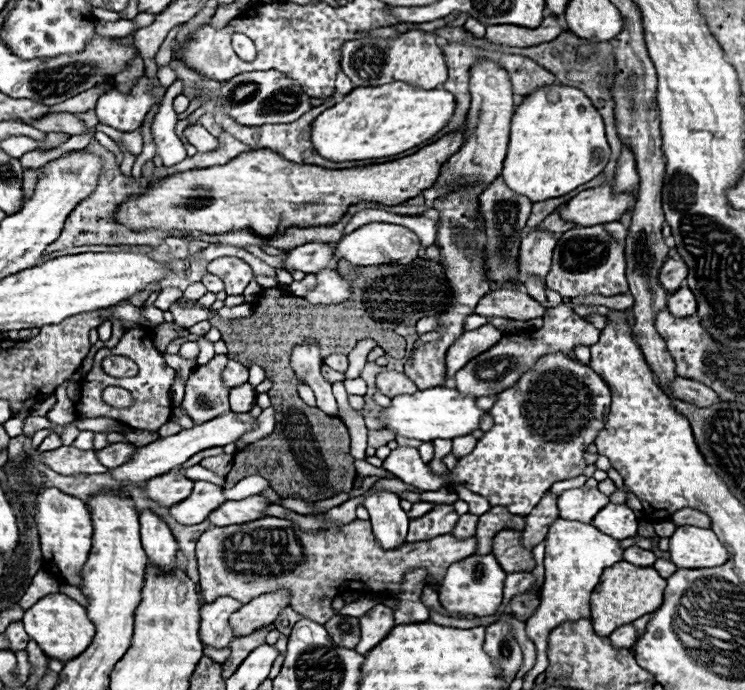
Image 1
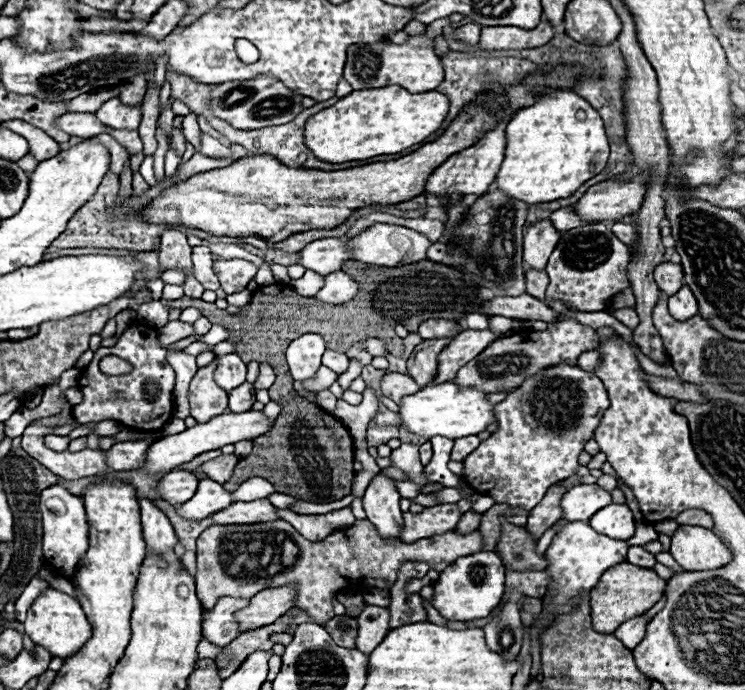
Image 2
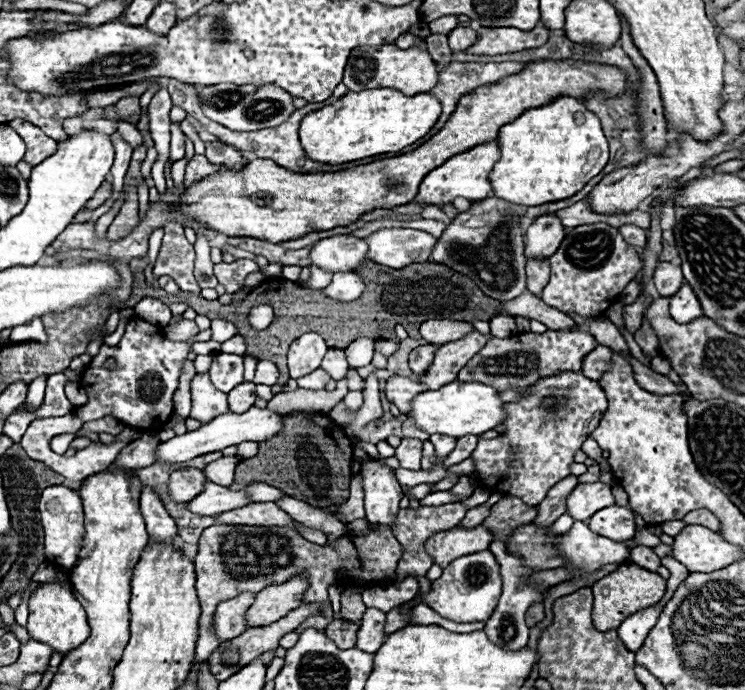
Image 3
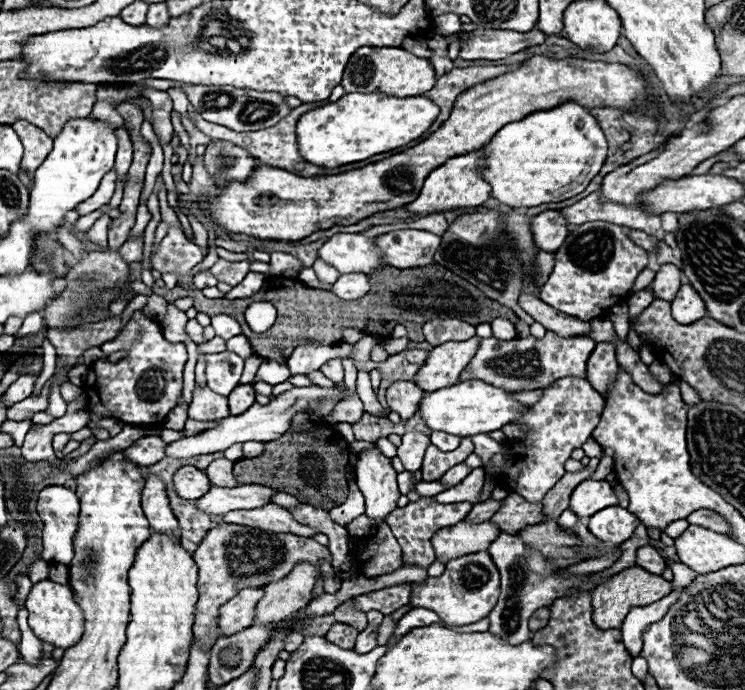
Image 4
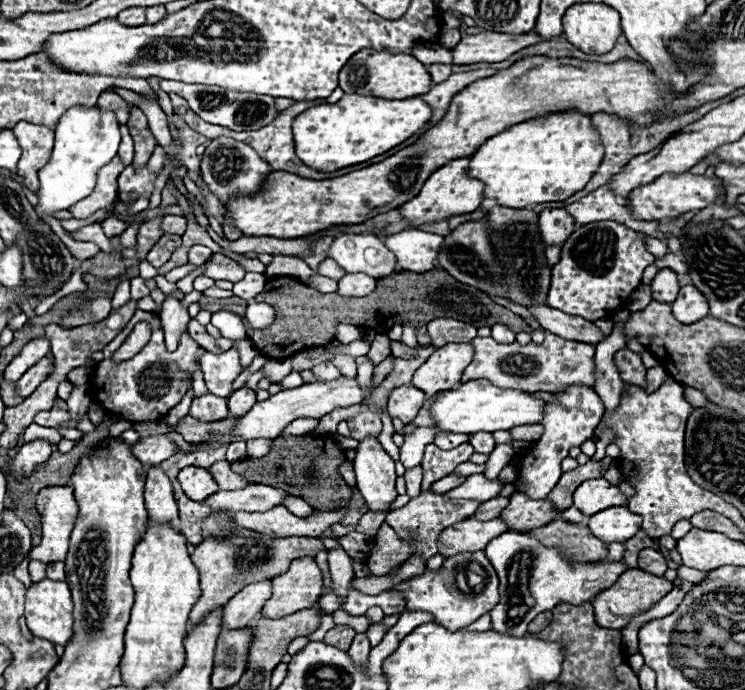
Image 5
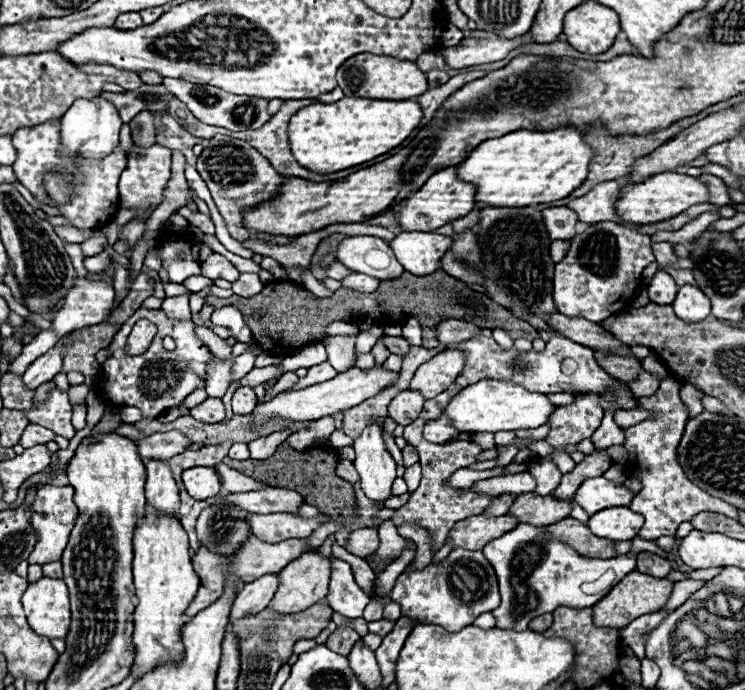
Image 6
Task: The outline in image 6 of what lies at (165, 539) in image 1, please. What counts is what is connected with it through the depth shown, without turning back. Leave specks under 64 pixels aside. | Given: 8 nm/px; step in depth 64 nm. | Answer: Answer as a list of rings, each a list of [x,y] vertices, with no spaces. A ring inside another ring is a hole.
[[[146,460],[146,500],[156,510],[176,512],[178,510],[178,486],[172,476],[168,462],[164,460]]]

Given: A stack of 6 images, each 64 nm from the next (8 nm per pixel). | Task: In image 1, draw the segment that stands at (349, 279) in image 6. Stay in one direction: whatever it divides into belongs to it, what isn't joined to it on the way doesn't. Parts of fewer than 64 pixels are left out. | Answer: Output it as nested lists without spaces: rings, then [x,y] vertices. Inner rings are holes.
[[[322,270],[316,274],[318,286],[304,298],[312,304],[338,304],[350,298],[352,286],[336,270]]]

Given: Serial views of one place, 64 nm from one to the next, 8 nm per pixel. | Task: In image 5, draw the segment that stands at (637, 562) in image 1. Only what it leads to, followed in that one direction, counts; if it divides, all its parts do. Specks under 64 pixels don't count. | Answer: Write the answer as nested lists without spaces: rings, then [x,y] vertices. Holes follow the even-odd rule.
[[[644,548],[644,550],[640,552],[638,568],[644,570],[644,572],[650,572],[650,574],[654,574],[654,576],[664,576],[664,572],[668,570],[666,558],[664,558],[662,554],[658,554],[656,550],[650,550],[650,548]]]

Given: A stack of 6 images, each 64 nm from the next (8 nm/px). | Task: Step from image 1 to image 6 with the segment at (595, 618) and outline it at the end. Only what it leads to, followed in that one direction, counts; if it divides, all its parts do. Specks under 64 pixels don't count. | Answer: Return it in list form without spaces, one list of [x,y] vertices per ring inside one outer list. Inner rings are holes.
[[[634,570],[628,576],[624,576],[600,602],[596,602],[596,606],[592,606],[594,624],[596,626],[608,626],[608,628],[622,628],[622,626],[630,624],[634,618],[638,618],[642,614],[658,612],[668,602],[670,594],[672,594],[672,588],[674,588],[672,580],[652,578],[652,576],[646,576],[638,570]]]

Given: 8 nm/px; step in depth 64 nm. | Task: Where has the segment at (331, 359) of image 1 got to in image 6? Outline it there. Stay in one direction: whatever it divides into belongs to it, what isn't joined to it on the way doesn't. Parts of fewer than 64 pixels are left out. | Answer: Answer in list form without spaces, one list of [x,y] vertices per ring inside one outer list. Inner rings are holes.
[[[318,364],[318,366],[312,366],[308,368],[308,374],[304,378],[298,378],[298,382],[290,388],[286,388],[284,392],[292,392],[292,390],[298,390],[298,388],[304,388],[304,386],[312,386],[312,384],[320,384],[320,382],[326,382],[328,378],[334,378],[338,372],[328,364]]]

